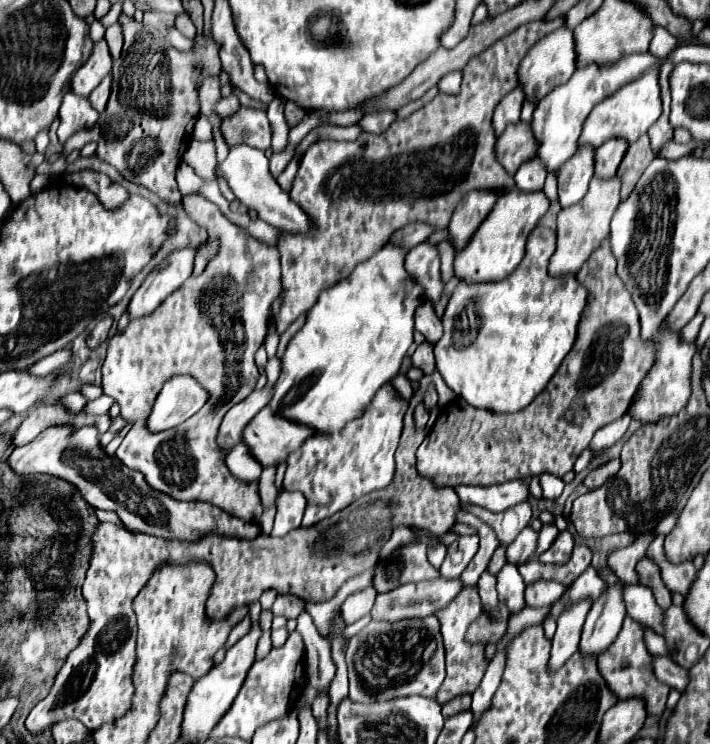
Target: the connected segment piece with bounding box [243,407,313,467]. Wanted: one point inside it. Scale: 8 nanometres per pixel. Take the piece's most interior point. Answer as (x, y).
(271, 437)

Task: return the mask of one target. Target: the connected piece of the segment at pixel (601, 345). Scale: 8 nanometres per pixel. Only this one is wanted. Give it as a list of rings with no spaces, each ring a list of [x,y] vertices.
[[[605,237],[577,273],[577,281],[589,289],[589,303],[583,311],[575,345],[571,353],[565,357],[561,369],[553,375],[553,379],[545,387],[545,391],[541,391],[521,413],[517,411],[511,415],[495,415],[487,409],[475,409],[463,403],[459,409],[457,403],[453,403],[449,417],[437,417],[433,429],[417,449],[417,469],[421,471],[421,475],[433,479],[433,483],[439,487],[443,485],[487,487],[541,473],[553,473],[557,477],[563,477],[573,469],[581,451],[587,449],[595,431],[627,413],[633,393],[637,391],[639,381],[645,377],[645,371],[653,361],[653,355],[649,355],[649,347],[641,343],[637,309],[633,305],[629,291],[615,273],[615,267],[617,263],[611,253],[609,237]]]

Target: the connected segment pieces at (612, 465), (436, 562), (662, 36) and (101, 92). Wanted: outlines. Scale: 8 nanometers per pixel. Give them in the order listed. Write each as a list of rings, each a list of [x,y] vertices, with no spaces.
[[[613,459],[613,461],[609,461],[609,463],[593,469],[593,471],[585,477],[583,485],[585,485],[587,489],[597,489],[597,487],[601,487],[601,483],[605,483],[613,473],[617,473],[617,467],[619,467],[619,459]]]
[[[441,544],[437,548],[429,549],[428,560],[436,568],[439,569],[447,555],[447,546]]]
[[[655,27],[655,29],[653,29],[653,39],[651,39],[649,51],[653,51],[655,57],[667,57],[669,53],[675,51],[677,45],[679,45],[679,43],[677,43],[677,39],[675,39],[673,35],[665,33],[661,27]]]
[[[107,75],[107,77],[95,87],[95,91],[93,91],[91,97],[89,97],[89,101],[93,103],[93,109],[97,109],[99,113],[105,111],[105,105],[107,105],[109,93],[111,93],[111,77]]]

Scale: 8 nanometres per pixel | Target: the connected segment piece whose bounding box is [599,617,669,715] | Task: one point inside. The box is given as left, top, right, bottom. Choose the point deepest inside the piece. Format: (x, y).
(626, 665)

